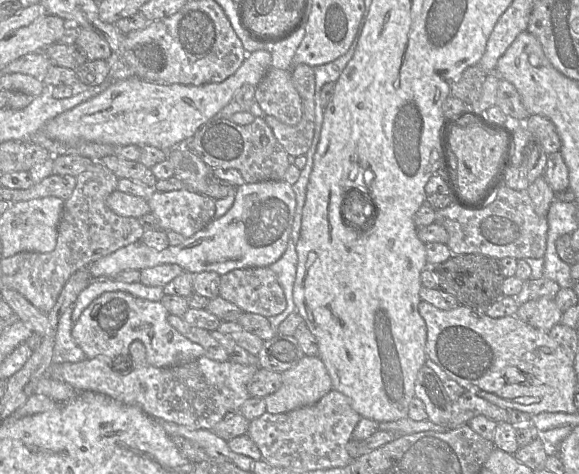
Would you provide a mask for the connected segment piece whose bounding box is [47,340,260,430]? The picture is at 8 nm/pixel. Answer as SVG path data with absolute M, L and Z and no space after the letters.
M135 340L129 347L128 368L119 372L113 369L113 364L103 359L88 359L75 363L52 363L47 370L47 376L71 385L77 391L93 391L107 395L123 404L141 408L146 414L156 420L173 422L187 426L190 429L211 430L224 417L230 417L239 412L240 407L250 398L247 385L260 366L242 365L230 360L218 362L202 356L194 361L167 368L151 366L146 360L146 348L141 341Z

